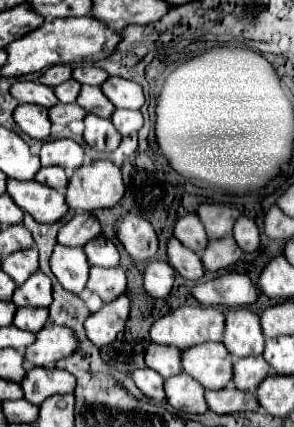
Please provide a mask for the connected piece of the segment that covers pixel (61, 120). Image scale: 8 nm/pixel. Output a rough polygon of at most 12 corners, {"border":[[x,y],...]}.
{"border":[[57,103],[49,109],[55,125],[69,125],[87,115],[77,103]]}

